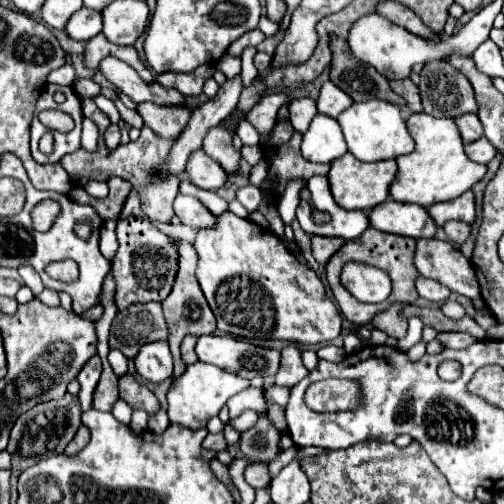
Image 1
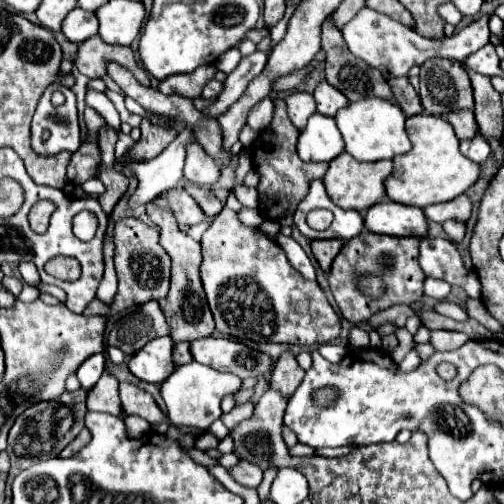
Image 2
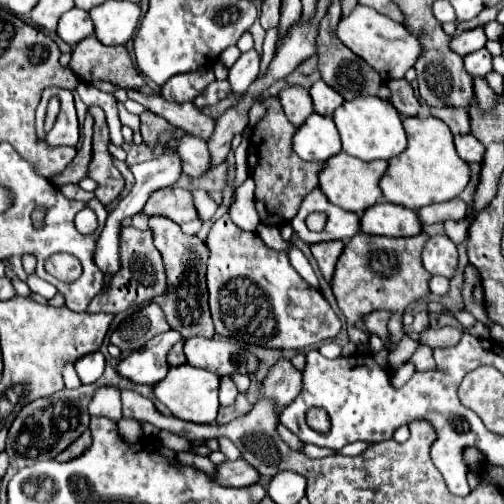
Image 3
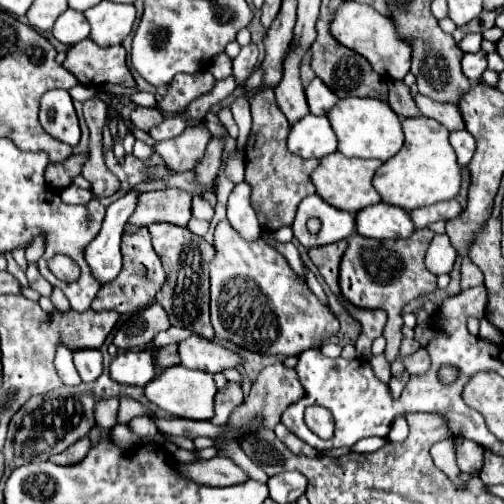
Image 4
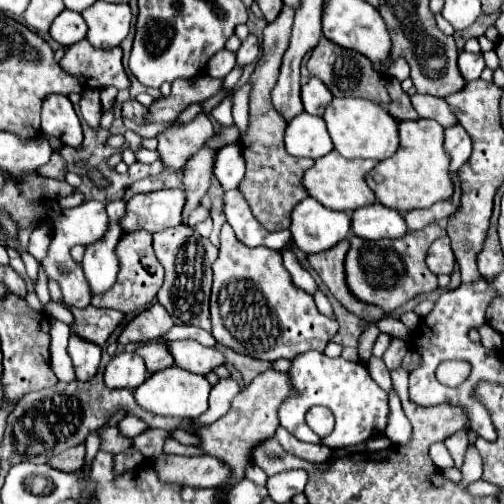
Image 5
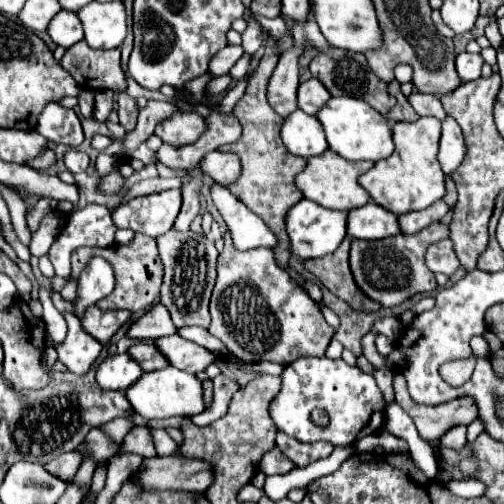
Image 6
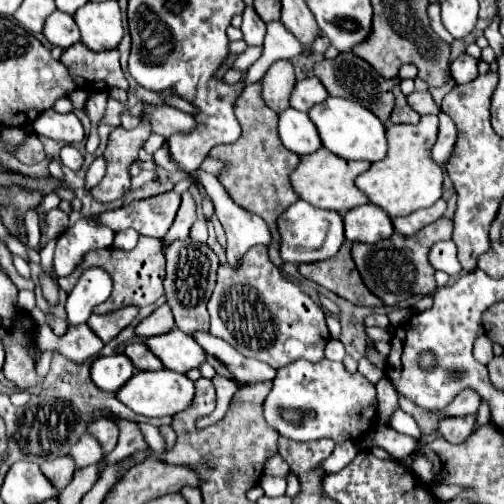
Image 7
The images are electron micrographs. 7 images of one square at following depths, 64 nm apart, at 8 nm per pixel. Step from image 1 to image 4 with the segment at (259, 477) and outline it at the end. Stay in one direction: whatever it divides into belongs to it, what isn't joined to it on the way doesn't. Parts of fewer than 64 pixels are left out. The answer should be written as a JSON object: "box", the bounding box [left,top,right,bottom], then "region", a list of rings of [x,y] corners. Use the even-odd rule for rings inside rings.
{"box":[176,456,248,486],"region":[[[216,456],[212,460],[202,460],[194,464],[176,464],[176,468],[184,472],[184,476],[192,476],[192,480],[196,480],[198,484],[208,486],[234,486],[248,480],[248,474],[224,456]]]}

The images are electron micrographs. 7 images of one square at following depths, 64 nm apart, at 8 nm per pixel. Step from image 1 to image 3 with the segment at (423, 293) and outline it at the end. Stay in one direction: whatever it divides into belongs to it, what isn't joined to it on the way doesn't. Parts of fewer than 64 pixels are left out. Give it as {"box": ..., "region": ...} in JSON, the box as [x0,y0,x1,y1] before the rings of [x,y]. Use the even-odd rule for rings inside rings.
{"box":[430,276,450,296],"region":[[[432,276],[432,278],[430,278],[430,292],[432,292],[432,294],[444,296],[444,294],[448,292],[448,288],[450,288],[450,284],[448,284],[448,280],[444,280],[442,276]]]}

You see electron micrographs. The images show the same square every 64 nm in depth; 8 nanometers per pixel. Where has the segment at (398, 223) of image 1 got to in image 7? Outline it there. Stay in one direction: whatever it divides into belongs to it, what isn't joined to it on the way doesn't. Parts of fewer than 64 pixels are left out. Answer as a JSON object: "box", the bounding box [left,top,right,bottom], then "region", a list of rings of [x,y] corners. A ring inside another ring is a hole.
{"box":[344,202,394,244],"region":[[[370,202],[352,208],[344,216],[344,228],[346,228],[346,238],[350,242],[366,242],[366,244],[384,240],[394,232],[394,224],[388,212]]]}

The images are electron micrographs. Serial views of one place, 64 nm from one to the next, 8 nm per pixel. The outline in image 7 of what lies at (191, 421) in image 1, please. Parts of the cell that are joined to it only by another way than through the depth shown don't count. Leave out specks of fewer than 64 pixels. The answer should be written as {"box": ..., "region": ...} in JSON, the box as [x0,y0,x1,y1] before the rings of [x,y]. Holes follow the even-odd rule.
{"box":[116,368,194,418],"region":[[[162,368],[158,372],[138,372],[116,394],[120,396],[122,404],[126,404],[130,410],[134,410],[140,416],[146,416],[146,418],[170,416],[172,418],[176,412],[190,408],[190,404],[194,400],[194,382],[184,374]]]}

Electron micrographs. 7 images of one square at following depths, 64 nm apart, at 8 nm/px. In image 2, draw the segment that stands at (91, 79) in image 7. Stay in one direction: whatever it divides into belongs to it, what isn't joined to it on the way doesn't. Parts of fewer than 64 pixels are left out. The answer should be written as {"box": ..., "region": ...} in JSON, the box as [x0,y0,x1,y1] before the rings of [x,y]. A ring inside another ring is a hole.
{"box":[76,36,150,86],"region":[[[92,36],[80,44],[78,56],[76,56],[76,66],[88,78],[102,78],[106,74],[108,60],[116,60],[118,64],[124,64],[128,70],[134,72],[134,76],[142,84],[150,86],[150,74],[136,60],[130,46],[112,46],[112,44],[106,44],[100,36]]]}

